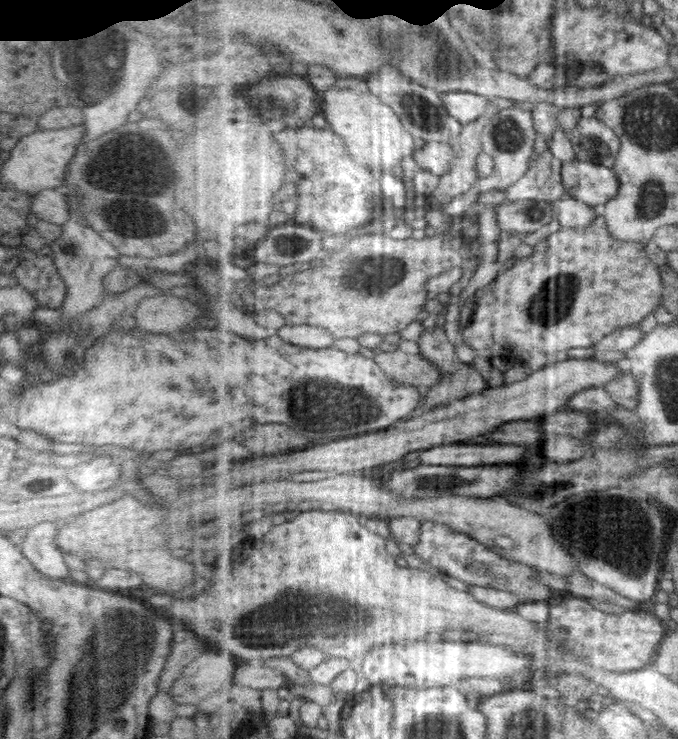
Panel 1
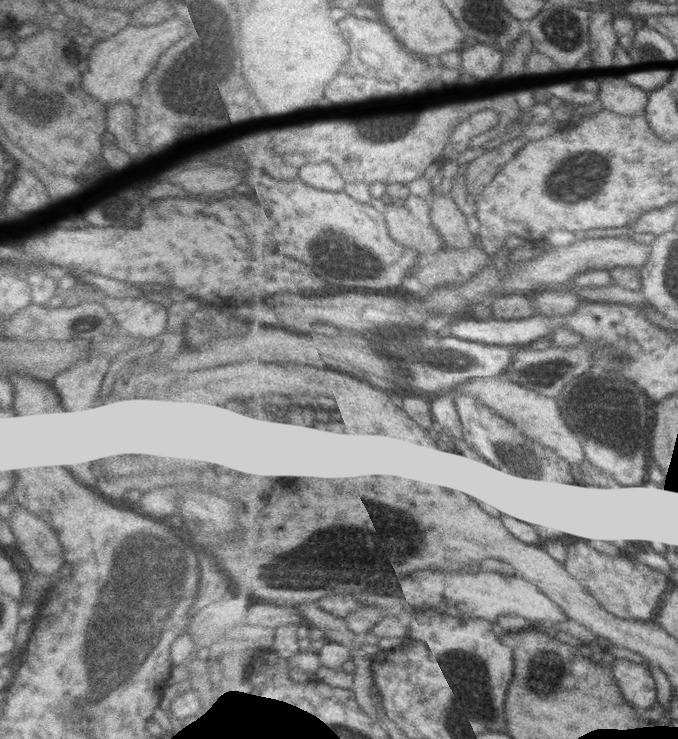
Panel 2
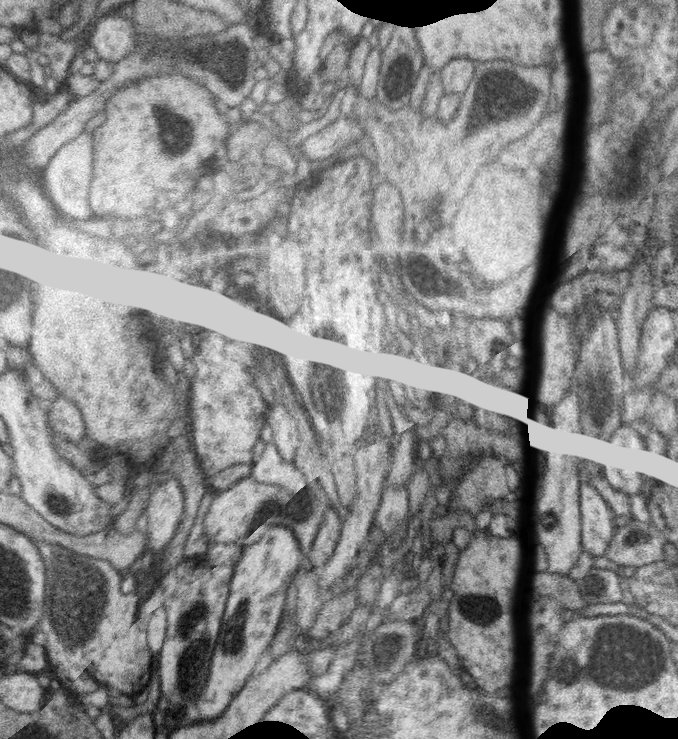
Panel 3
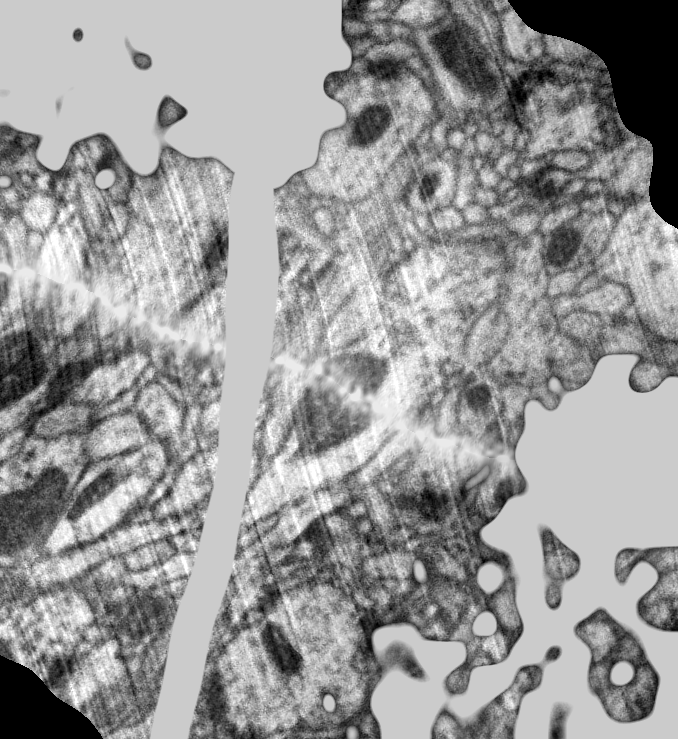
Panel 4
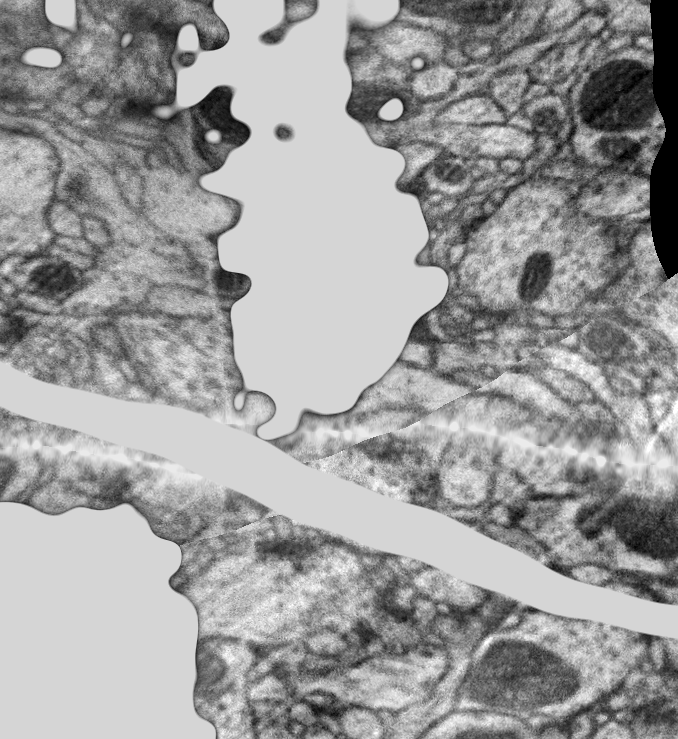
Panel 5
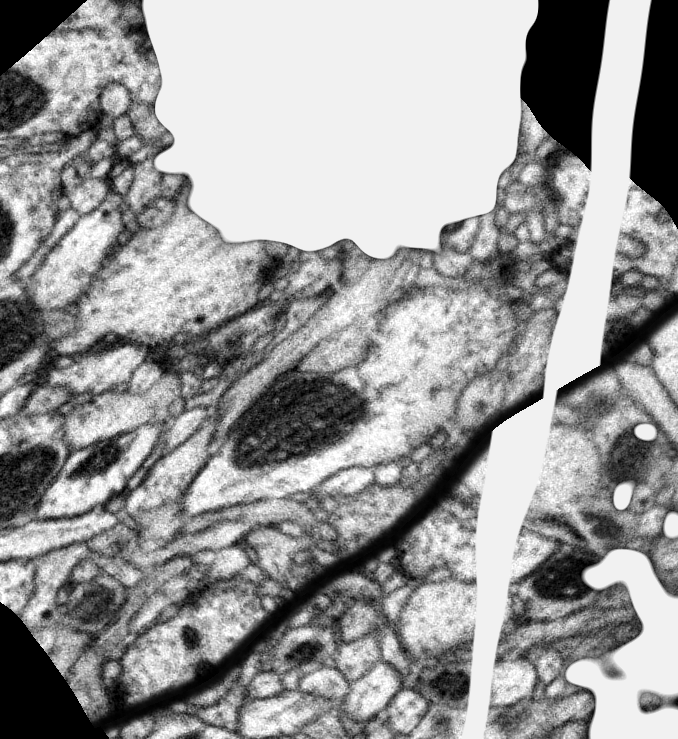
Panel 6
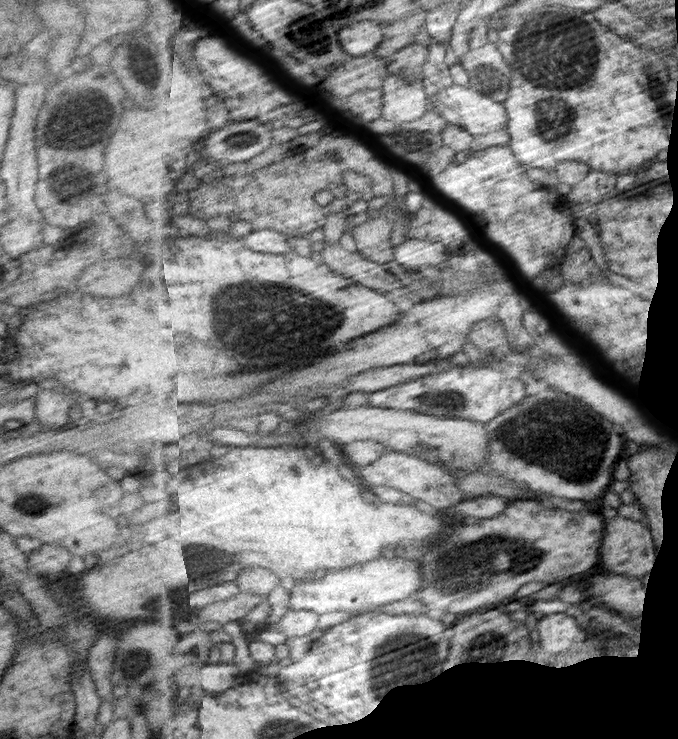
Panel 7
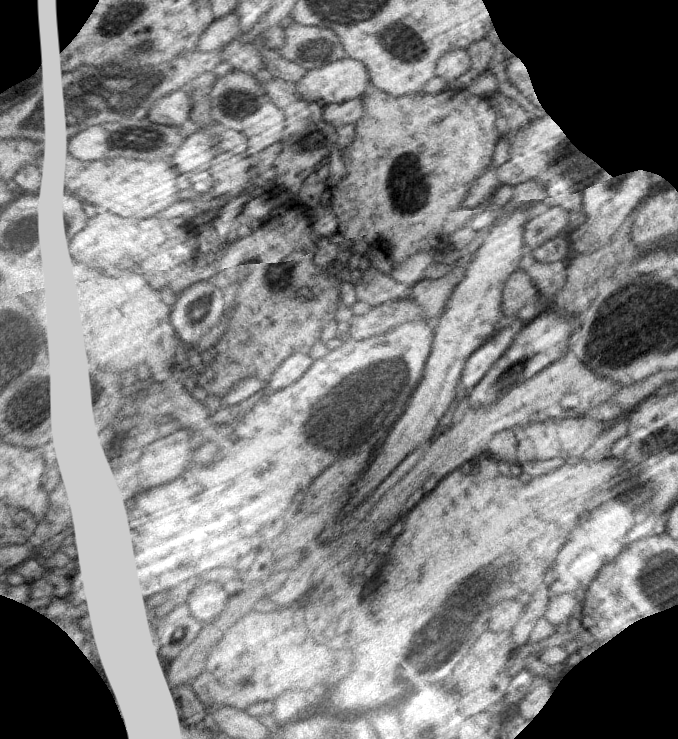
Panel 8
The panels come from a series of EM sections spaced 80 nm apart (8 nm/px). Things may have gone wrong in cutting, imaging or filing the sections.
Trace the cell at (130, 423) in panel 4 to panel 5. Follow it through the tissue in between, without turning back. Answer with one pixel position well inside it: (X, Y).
(510, 489)

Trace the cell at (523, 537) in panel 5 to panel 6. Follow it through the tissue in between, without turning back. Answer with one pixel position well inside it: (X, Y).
(43, 399)

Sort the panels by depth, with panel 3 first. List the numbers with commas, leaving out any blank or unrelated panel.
3, 5, 4, 6, 7, 8, 1, 2

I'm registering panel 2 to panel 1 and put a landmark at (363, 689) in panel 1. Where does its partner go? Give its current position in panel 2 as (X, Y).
(403, 640)

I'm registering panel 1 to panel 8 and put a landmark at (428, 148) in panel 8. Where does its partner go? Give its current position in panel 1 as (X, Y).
(594, 284)

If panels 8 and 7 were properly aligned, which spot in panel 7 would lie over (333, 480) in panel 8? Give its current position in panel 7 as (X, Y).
(205, 361)

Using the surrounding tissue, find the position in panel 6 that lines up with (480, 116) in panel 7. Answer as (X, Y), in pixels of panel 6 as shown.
(252, 719)

